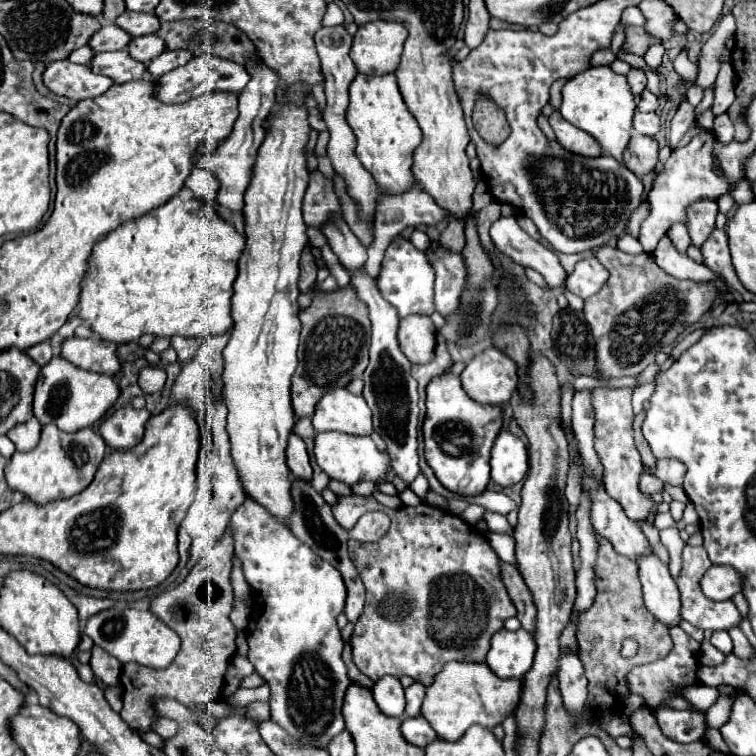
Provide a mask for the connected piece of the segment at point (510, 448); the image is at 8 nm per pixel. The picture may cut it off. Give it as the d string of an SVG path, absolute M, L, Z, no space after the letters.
M501 431L491 451L491 479L501 487L511 487L525 479L529 457L525 443L509 431Z

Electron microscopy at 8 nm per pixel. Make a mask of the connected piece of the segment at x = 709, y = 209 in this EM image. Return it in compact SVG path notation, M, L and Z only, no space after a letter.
M699 199L687 207L685 227L691 237L691 245L701 247L711 231L715 229L715 217L717 217L717 203L713 199Z

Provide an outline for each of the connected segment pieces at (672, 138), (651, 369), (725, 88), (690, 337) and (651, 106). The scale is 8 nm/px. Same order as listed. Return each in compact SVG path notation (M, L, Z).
M685 99L679 103L677 113L671 119L671 127L669 127L669 147L675 149L679 145L679 141L683 139L685 131L689 127L695 125L695 113L693 113L693 105L687 103Z
M652 363L651 365L649 365L640 374L637 375L636 386L641 386L641 385L653 382L659 370L660 370L660 367L655 363Z
M721 61L721 69L719 69L719 75L717 75L717 81L715 81L715 99L713 99L713 105L711 105L711 111L713 115L721 115L729 109L729 105L733 103L735 95L733 95L733 67L729 61Z
M705 328L695 330L687 334L672 350L670 357L673 360L679 359L683 351L686 351L691 345L696 343L704 334Z
M645 89L645 91L641 93L641 99L639 99L637 109L639 109L639 111L657 111L657 107L659 107L657 97L655 97L649 89Z

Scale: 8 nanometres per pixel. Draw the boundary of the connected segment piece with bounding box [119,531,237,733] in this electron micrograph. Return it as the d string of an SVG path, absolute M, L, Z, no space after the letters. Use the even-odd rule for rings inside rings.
M225 531L223 541L219 541L185 577L183 583L177 587L159 593L151 599L149 611L161 619L169 629L179 633L181 637L181 651L177 653L175 661L167 669L147 669L143 665L127 663L123 665L121 673L121 687L123 687L123 721L133 727L137 733L151 731L153 721L157 719L153 699L155 697L169 697L185 707L193 705L207 705L217 703L223 699L223 675L225 667L235 655L235 637L237 629L229 621L229 613L233 607L233 587L229 583L231 573L231 557L233 557L233 539L231 531Z

